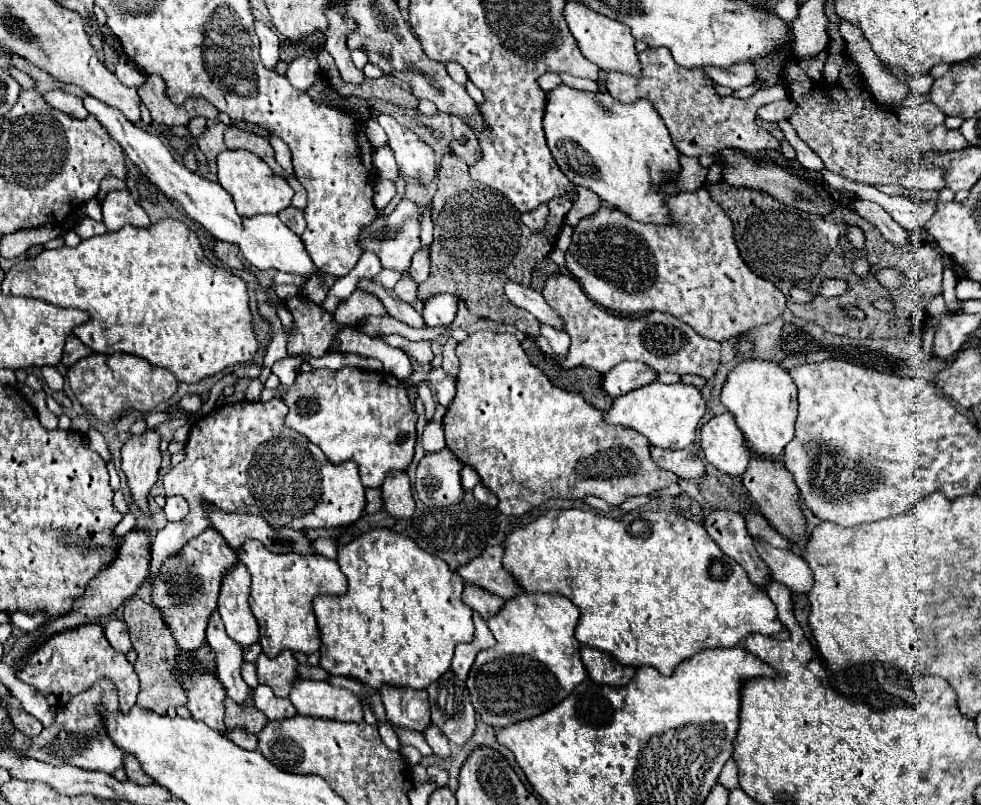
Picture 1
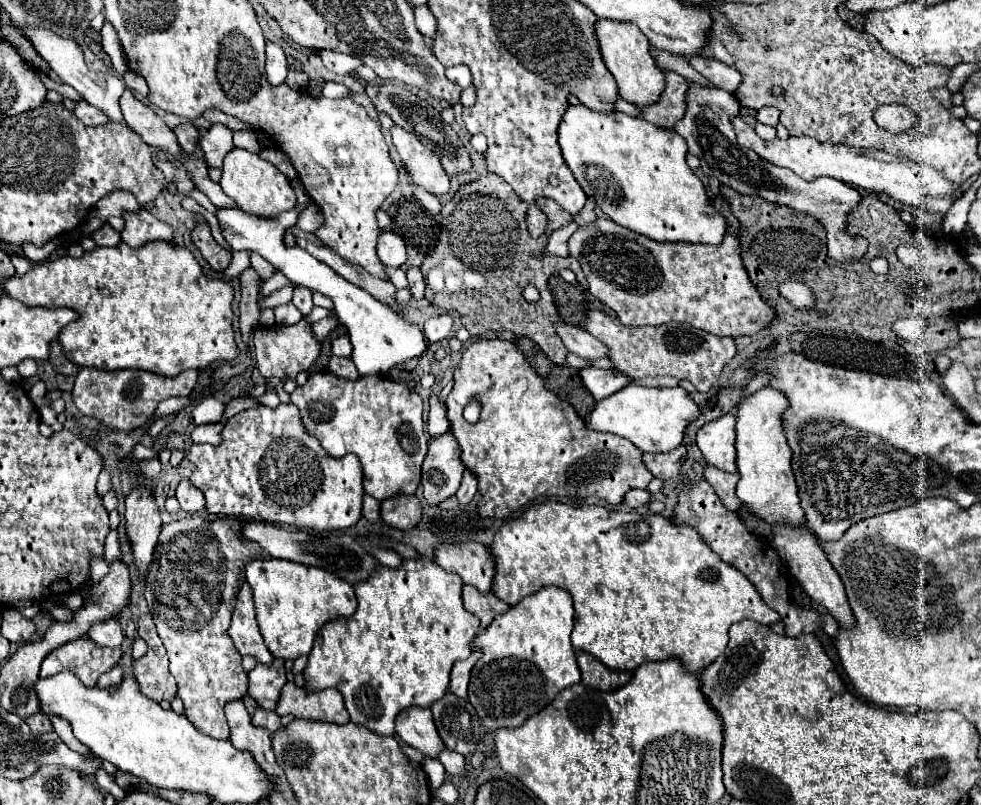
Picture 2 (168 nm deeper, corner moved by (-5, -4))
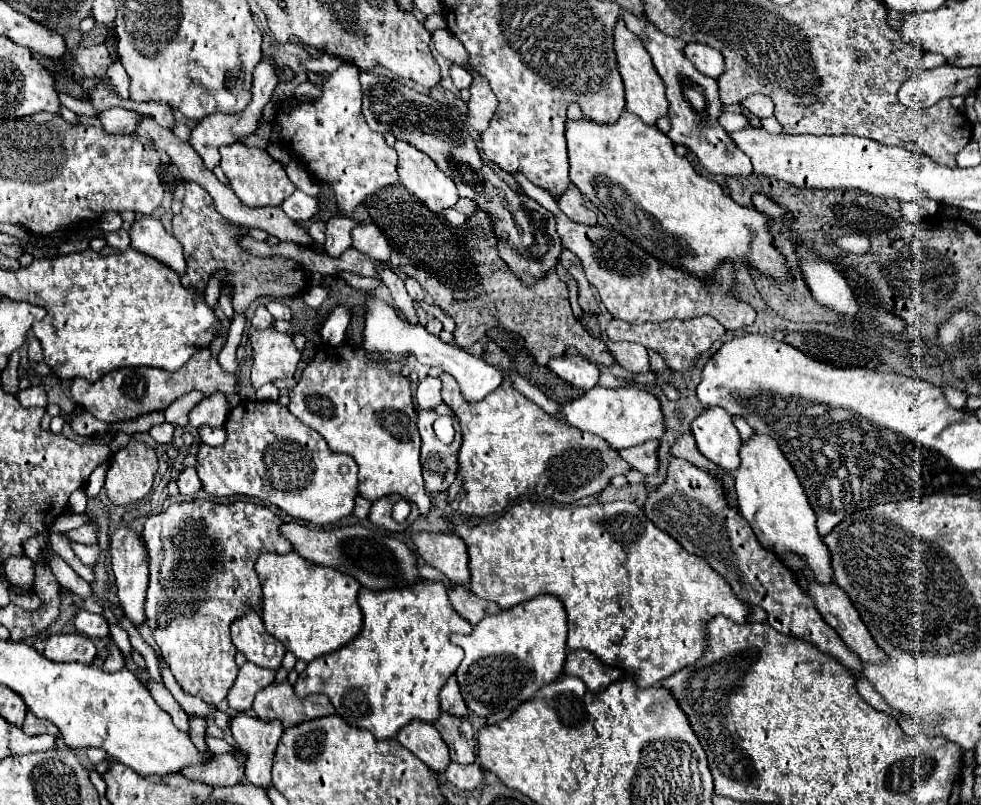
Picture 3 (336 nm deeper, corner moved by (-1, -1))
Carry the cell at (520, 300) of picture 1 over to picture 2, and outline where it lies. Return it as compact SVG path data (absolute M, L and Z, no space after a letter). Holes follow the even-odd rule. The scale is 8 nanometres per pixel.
M559 321L555 323L555 329L557 333L561 335L565 347L579 355L579 357L585 357L589 361L595 361L595 359L603 359L603 357L609 357L609 351L605 349L605 345L601 345L601 341L597 341L593 335L589 335L585 329L581 327L573 327L565 321Z

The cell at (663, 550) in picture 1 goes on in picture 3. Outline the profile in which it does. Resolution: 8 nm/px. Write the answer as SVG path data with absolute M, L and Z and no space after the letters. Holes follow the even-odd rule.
M521 500L517 504L513 504L501 518L497 518L491 524L479 524L479 526L467 526L465 522L459 522L457 518L451 518L451 522L455 524L455 534L459 534L469 550L469 570L471 570L471 582L469 588L471 592L475 592L479 598L485 600L493 600L497 602L503 610L505 608L513 608L521 602L527 602L539 594L555 594L563 600L565 610L567 610L567 624L569 624L569 636L567 636L567 648L569 650L589 650L593 654L597 654L597 658L601 658L601 662L609 664L609 666L621 666L627 672L633 672L639 676L639 684L643 688L653 686L663 682L665 678L669 678L671 674L683 670L685 666L697 662L697 658L703 656L705 648L707 648L707 630L705 624L715 618L715 616L725 616L737 624L745 624L749 618L749 606L739 600L735 596L735 592L731 590L731 586L725 582L725 578L721 574L717 574L709 564L705 564L705 560L701 560L699 556L693 556L691 552L687 552L677 540L673 540L669 534L665 534L663 530L659 530L643 512L643 508L639 508L633 502L609 502L609 504L591 504L591 506L569 506L569 508L557 508L553 504L541 504L541 502L529 502L529 500Z

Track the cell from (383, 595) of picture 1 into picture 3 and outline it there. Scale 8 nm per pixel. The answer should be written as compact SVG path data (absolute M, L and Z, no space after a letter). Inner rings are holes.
M425 580L417 582L407 588L389 588L389 590L359 590L359 608L363 612L363 628L361 632L347 642L343 648L315 658L307 664L305 672L299 674L299 680L295 684L295 694L309 696L317 694L317 678L319 678L319 690L321 694L327 694L337 710L337 714L355 728L365 728L377 740L393 738L401 726L405 726L411 720L425 720L433 722L439 714L439 692L447 678L457 670L457 666L463 660L463 650L449 642L449 636L453 632L469 634L473 626L461 618L453 606L449 604L447 588L443 582Z

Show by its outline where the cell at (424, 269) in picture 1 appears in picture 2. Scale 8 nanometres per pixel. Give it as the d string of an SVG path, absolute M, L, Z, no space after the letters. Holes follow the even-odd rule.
M411 267L407 271L407 279L409 279L413 299L423 299L423 295L425 295L425 279L423 279L419 267Z

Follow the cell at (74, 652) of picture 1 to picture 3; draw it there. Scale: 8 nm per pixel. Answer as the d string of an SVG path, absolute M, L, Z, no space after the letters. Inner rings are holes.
M53 634L35 642L35 650L51 662L79 662L91 666L97 654L91 638L81 634Z

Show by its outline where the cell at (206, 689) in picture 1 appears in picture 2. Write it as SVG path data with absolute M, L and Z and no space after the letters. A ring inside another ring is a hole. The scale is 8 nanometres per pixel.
M199 515L177 519L161 527L159 543L153 553L151 569L145 577L145 599L149 603L149 613L159 623L157 633L169 655L169 669L177 681L177 695L183 699L185 717L205 735L215 739L229 739L223 707L233 699L241 699L247 693L247 673L241 667L241 655L235 649L231 637L227 635L235 597L245 581L245 565L253 559L267 559L267 553L259 545L245 541L241 537L243 521L233 519L205 519Z

